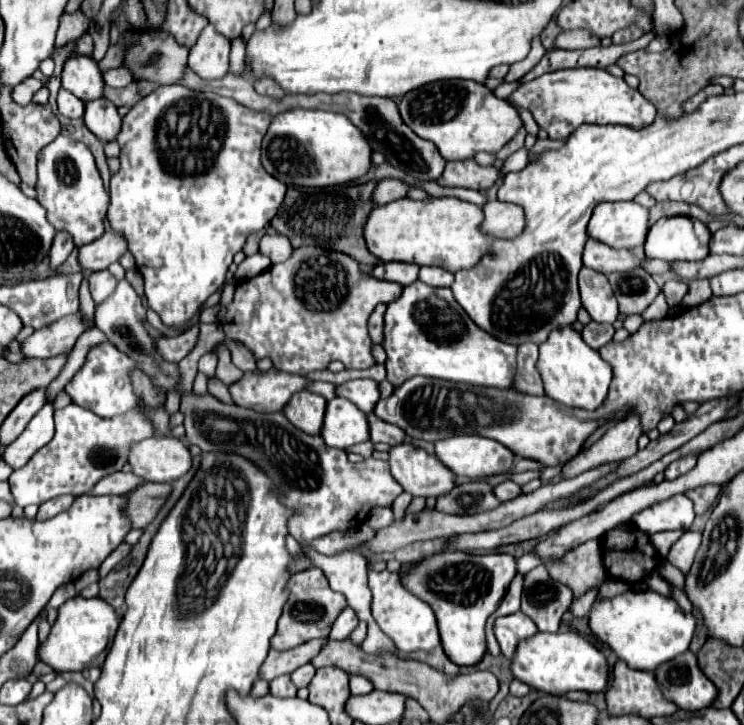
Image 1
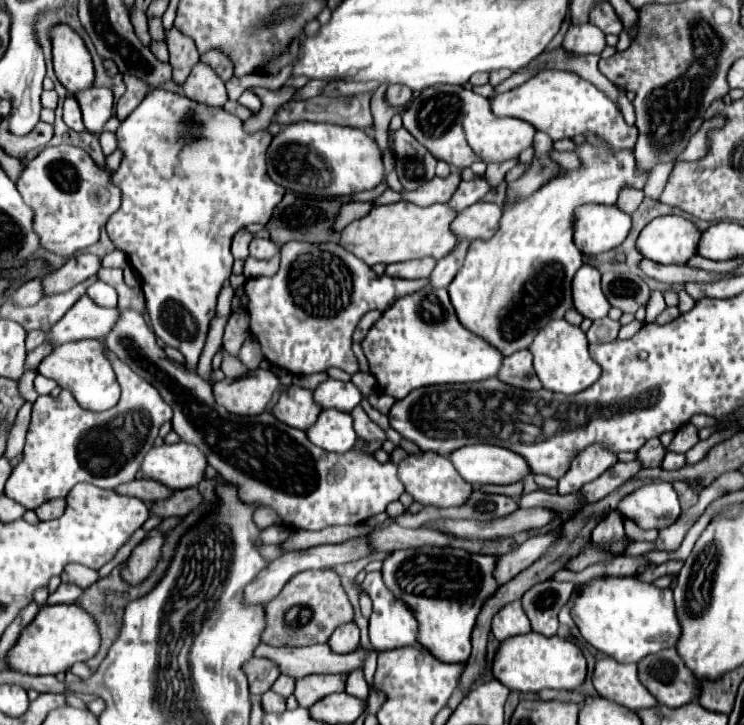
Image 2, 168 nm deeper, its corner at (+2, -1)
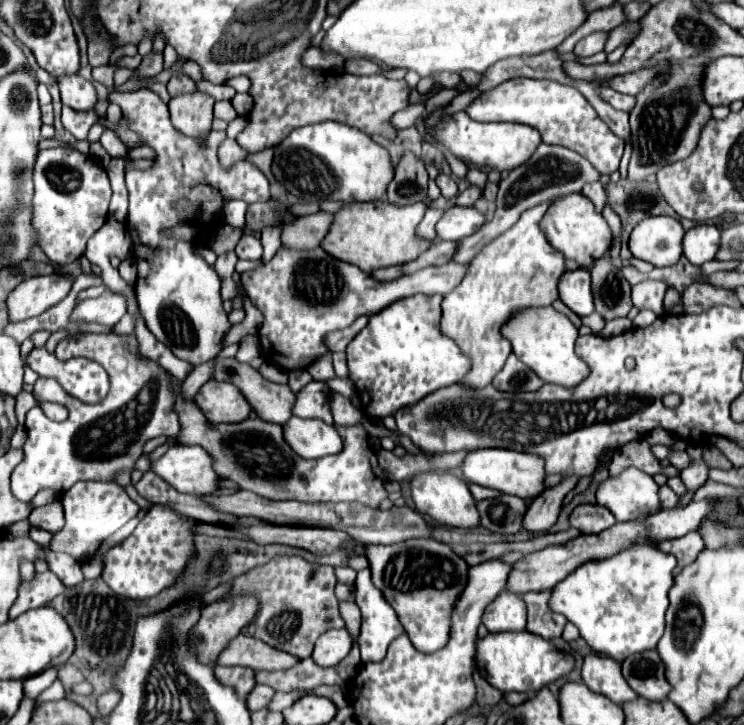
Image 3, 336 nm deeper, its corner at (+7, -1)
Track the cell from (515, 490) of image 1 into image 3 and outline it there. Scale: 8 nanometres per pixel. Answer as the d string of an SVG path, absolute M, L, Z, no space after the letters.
M582 504L576 506L572 516L570 516L570 524L578 530L582 530L584 534L598 534L610 526L616 524L616 518L612 516L612 512L608 512L608 508L600 506L600 504Z

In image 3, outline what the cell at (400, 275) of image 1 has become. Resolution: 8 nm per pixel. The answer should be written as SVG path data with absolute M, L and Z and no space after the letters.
M436 240L436 244L432 248L428 248L428 252L420 254L416 260L404 264L404 272L406 274L414 274L426 266L440 266L446 264L448 260L452 260L452 252L456 252L456 242L444 242L444 240Z

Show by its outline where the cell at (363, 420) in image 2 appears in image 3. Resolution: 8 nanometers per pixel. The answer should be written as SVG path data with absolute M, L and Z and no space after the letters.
M330 392L330 408L332 408L332 418L336 424L342 426L352 426L362 418L362 412L356 410L348 398L340 396L338 392Z

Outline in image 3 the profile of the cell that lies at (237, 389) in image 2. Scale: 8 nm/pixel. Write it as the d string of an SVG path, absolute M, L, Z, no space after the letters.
M208 380L198 394L194 396L198 408L204 412L212 424L236 424L240 420L246 420L252 412L246 398L238 392L234 384L228 382L216 382Z

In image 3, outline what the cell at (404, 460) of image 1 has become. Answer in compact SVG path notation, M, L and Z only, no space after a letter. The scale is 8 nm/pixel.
M424 472L418 474L412 480L412 500L420 514L430 516L436 524L458 528L458 530L474 530L480 526L480 514L476 510L476 500L472 498L466 482L452 474L436 474L436 472Z

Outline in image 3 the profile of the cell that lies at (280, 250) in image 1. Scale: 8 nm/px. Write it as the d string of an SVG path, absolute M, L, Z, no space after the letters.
M242 234L238 246L236 246L236 256L240 260L258 260L262 256L262 244L258 238L252 234Z

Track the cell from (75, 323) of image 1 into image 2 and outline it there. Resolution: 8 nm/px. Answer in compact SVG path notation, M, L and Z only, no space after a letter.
M83 296L73 308L57 322L47 334L47 342L61 346L65 342L77 342L85 338L103 338L117 322L117 308L101 308Z

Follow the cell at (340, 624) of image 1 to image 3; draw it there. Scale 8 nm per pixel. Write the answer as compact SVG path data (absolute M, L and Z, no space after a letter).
M346 628L324 632L324 634L316 640L316 646L314 646L314 652L312 652L312 660L314 660L318 666L322 666L322 668L336 666L342 658L348 656L348 652L350 652L348 644L350 644L350 648L352 648L352 640L348 640Z

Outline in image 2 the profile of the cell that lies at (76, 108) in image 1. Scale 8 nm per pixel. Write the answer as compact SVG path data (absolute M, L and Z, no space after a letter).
M67 96L63 102L63 120L71 130L77 130L77 132L85 130L83 120L81 120L81 108L73 96Z

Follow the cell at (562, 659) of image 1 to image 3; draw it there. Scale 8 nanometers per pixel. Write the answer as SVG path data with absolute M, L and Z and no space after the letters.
M526 630L496 632L496 634L486 634L484 638L480 638L476 644L478 668L482 668L482 660L484 660L484 670L480 670L480 674L484 674L484 680L488 680L488 684L492 684L496 690L504 694L526 692L528 696L536 694L540 688L564 676L574 666L574 662L566 654L558 652L552 642L536 634L530 634Z

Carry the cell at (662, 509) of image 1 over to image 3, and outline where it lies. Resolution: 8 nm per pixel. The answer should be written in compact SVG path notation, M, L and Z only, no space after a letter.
M630 466L618 476L608 476L598 484L596 502L606 506L618 522L636 520L660 508L658 484L646 472Z

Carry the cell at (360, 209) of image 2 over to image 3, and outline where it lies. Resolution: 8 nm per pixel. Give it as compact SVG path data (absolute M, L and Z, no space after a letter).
M316 212L282 224L282 248L316 248L332 224L332 214Z

